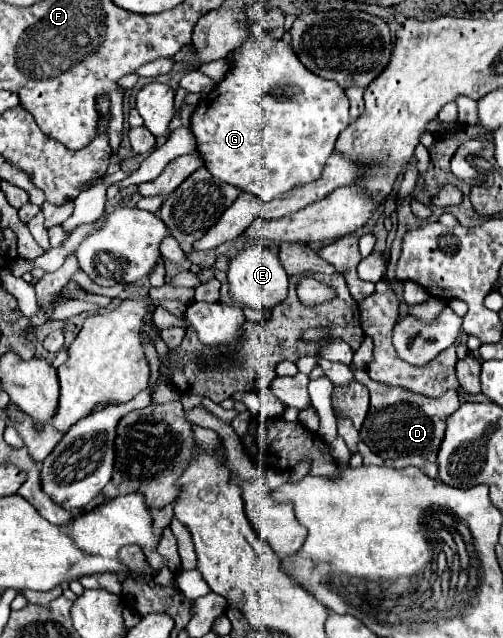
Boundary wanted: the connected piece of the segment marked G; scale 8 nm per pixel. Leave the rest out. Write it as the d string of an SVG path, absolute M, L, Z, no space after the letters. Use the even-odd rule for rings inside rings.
M255 22L253 36L241 44L235 66L193 112L191 130L197 138L197 150L205 162L205 168L215 178L251 192L263 202L271 202L275 196L319 178L327 158L335 150L341 130L345 130L349 122L349 102L343 88L337 82L311 74L299 58L295 58L289 44L271 38Z

